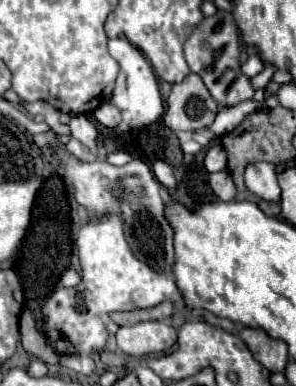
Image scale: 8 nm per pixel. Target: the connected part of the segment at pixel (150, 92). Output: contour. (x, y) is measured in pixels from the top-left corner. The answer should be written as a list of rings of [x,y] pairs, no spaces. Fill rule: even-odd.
[[[110,39],[108,41],[110,55],[120,63],[120,74],[115,82],[112,92],[112,103],[122,111],[122,123],[116,127],[116,131],[128,131],[128,129],[142,129],[146,125],[152,125],[158,121],[164,113],[160,91],[158,91],[158,81],[156,75],[150,67],[150,63],[144,59],[144,55],[126,39]]]

